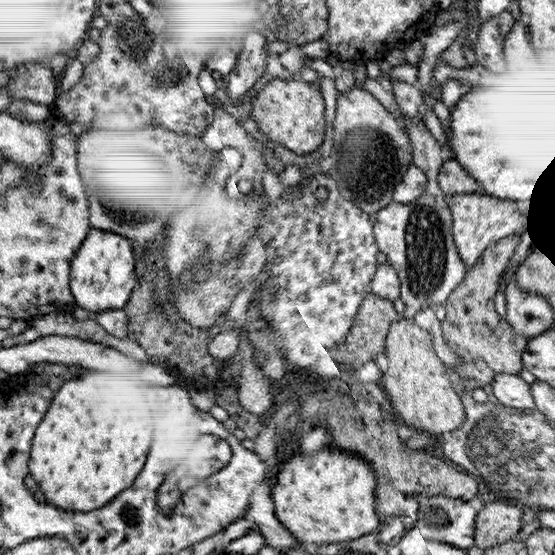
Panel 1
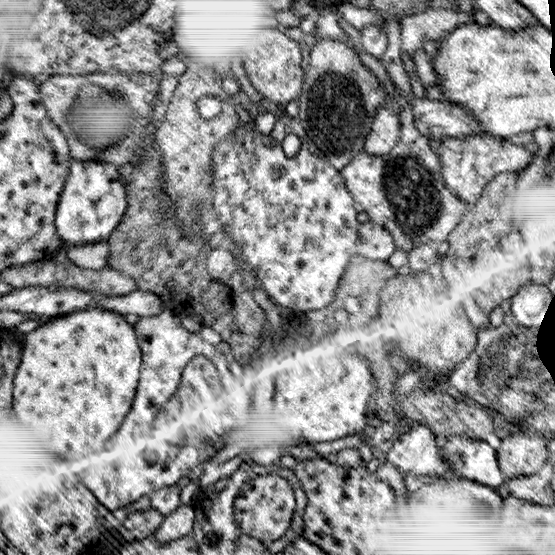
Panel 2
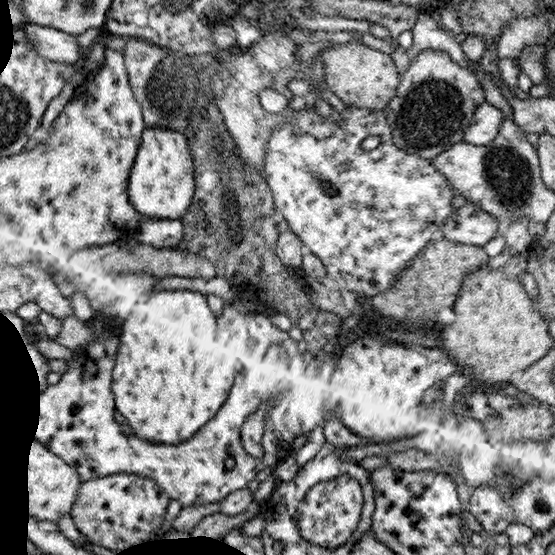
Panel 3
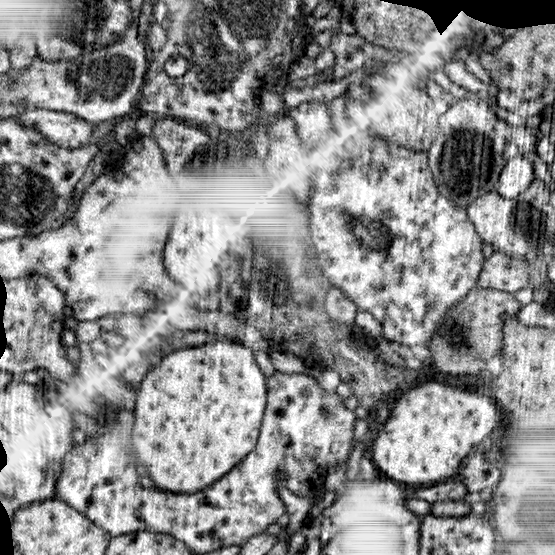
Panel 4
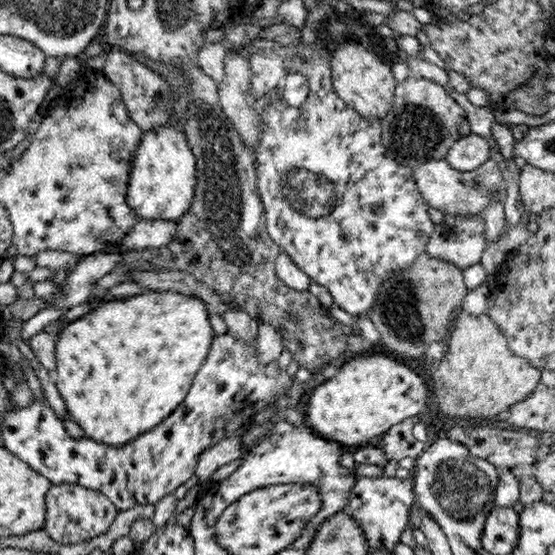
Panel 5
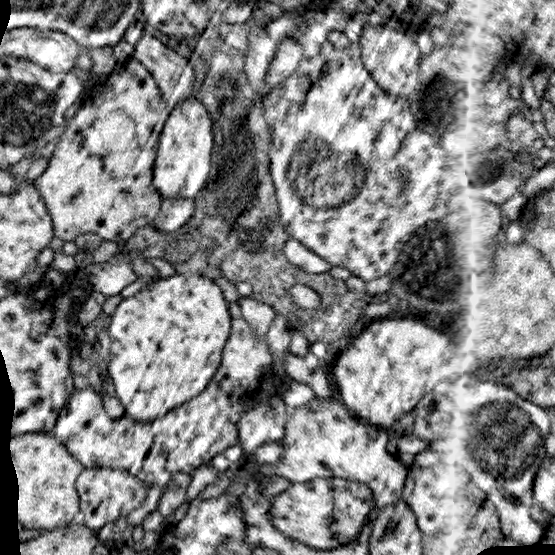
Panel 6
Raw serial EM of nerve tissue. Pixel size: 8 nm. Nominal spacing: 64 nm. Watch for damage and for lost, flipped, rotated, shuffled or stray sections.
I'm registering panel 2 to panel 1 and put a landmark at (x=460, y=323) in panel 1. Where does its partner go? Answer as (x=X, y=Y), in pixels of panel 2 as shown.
(x=468, y=255)

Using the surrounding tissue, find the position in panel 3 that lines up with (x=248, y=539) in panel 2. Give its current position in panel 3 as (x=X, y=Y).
(x=316, y=544)

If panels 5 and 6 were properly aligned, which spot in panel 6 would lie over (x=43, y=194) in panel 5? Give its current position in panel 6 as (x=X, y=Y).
(x=76, y=188)

